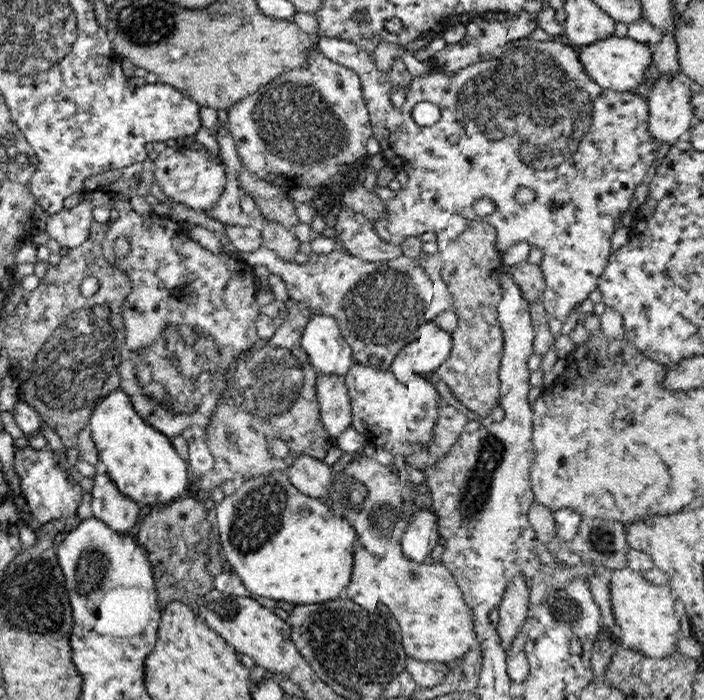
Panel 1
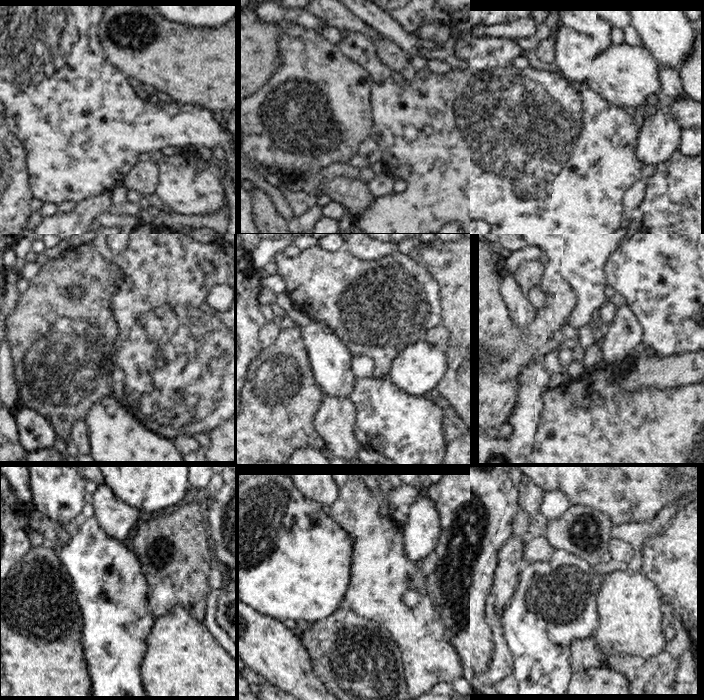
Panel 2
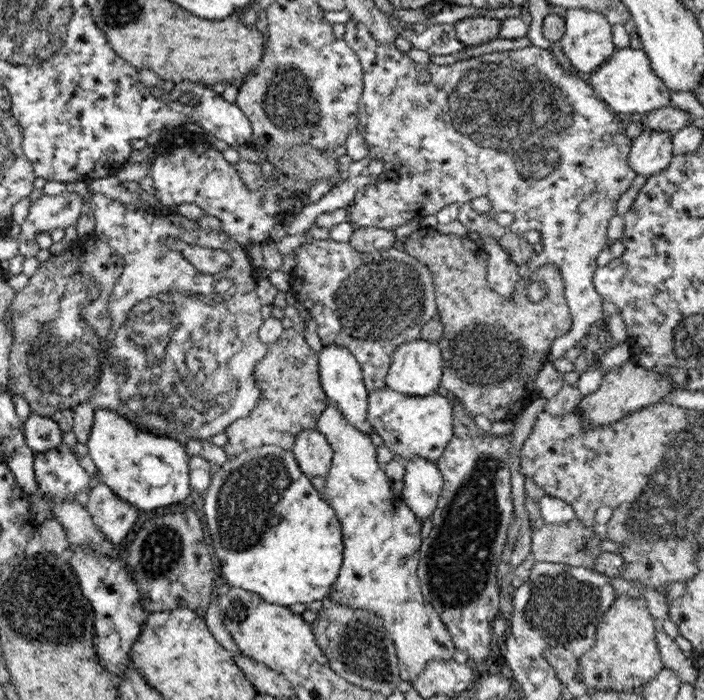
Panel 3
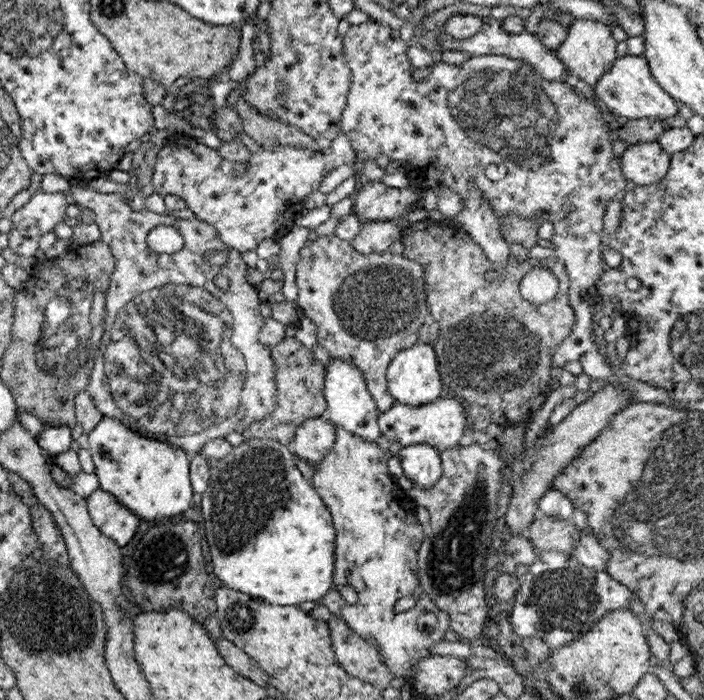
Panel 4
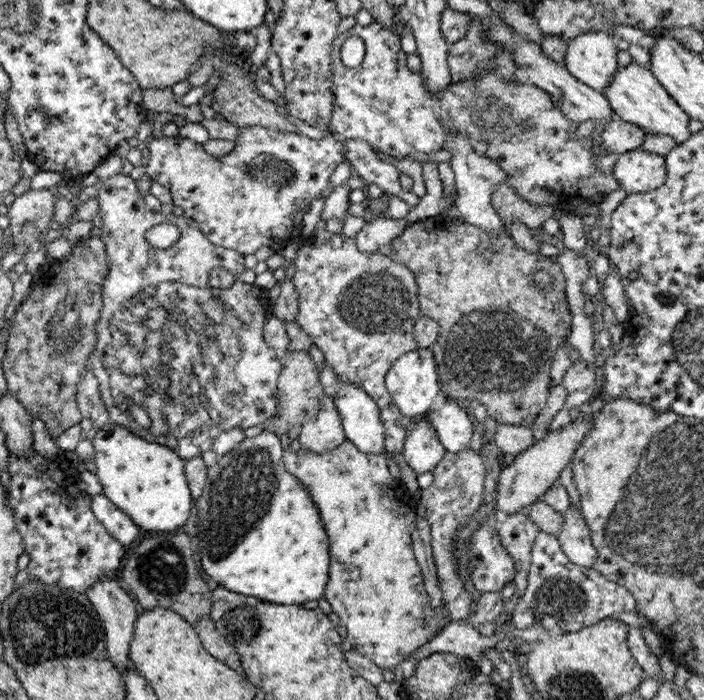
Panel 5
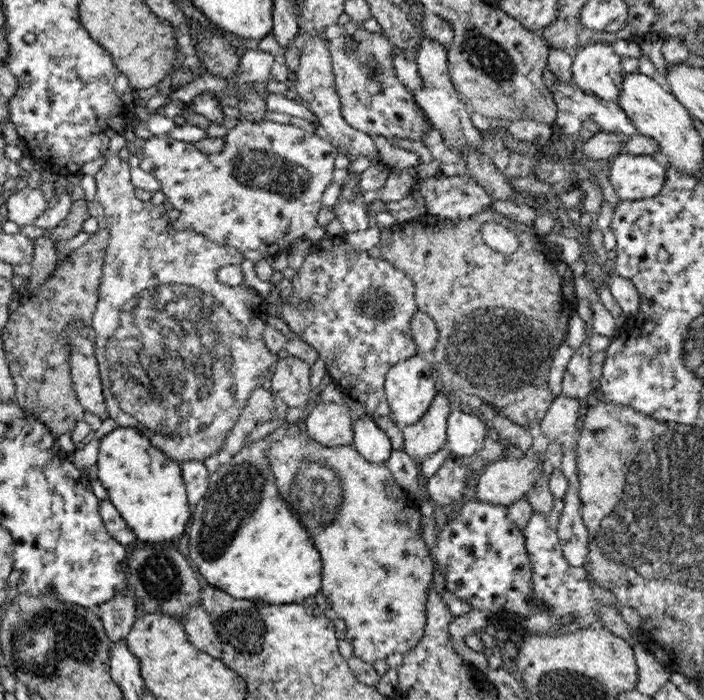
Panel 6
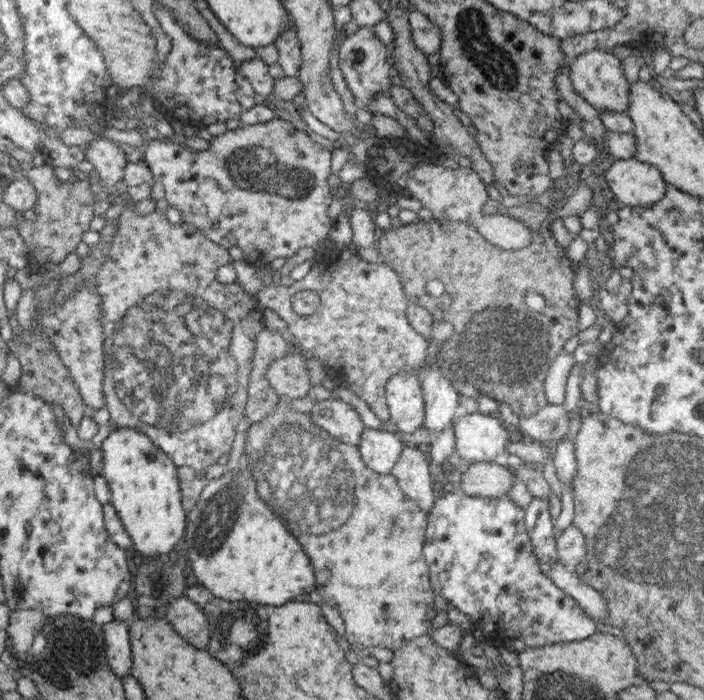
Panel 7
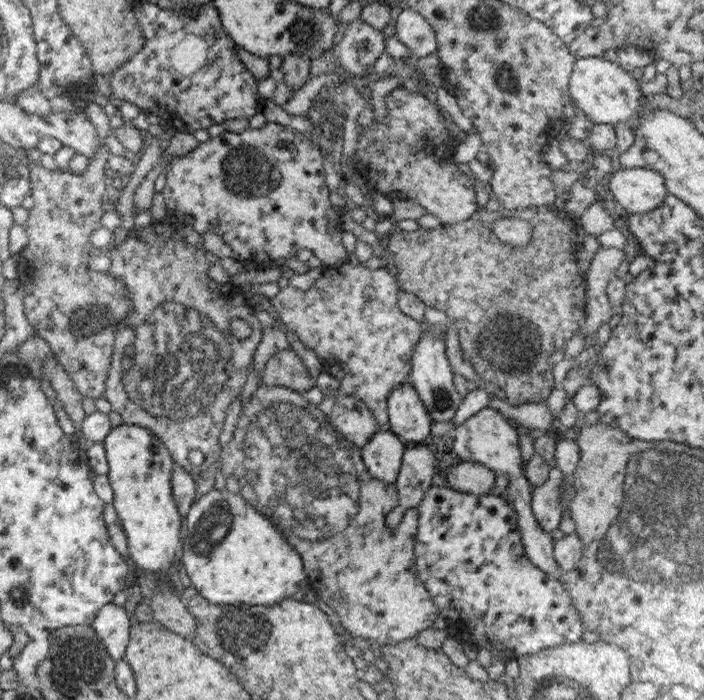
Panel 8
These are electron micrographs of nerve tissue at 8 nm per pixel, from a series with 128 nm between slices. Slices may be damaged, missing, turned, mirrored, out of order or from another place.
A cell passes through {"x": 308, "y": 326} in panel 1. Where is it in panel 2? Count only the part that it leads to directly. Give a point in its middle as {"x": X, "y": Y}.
{"x": 331, "y": 362}

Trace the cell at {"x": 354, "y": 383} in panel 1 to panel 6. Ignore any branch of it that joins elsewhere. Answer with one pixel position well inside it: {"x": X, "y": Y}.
{"x": 465, "y": 434}

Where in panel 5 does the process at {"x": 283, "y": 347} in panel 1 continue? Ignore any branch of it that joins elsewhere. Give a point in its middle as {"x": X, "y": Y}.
{"x": 299, "y": 391}

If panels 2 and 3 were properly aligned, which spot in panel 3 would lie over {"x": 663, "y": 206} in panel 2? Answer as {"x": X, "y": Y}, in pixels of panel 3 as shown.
{"x": 664, "y": 206}

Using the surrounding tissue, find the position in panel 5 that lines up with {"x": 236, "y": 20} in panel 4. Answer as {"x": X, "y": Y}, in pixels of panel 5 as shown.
{"x": 236, "y": 20}

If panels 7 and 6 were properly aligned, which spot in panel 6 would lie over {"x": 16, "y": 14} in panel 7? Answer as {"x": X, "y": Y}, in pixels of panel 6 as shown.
{"x": 16, "y": 14}

